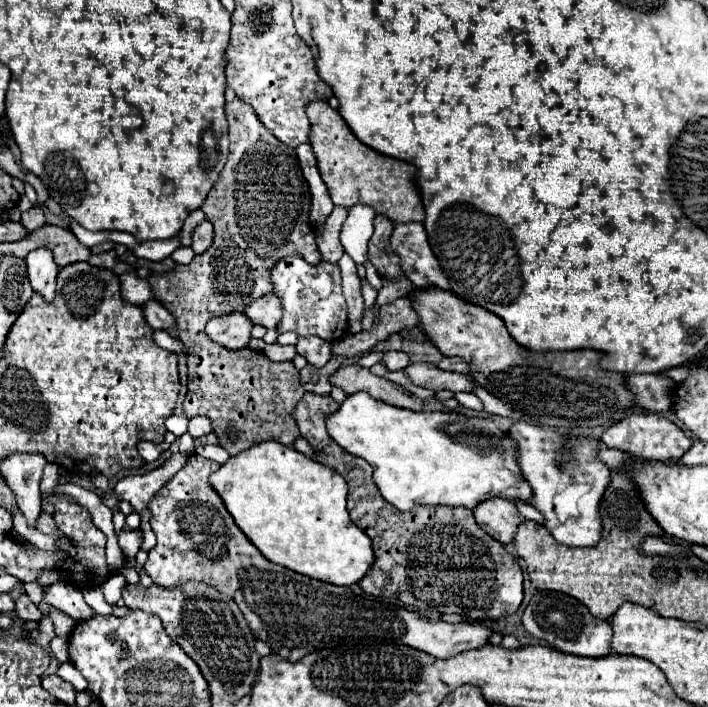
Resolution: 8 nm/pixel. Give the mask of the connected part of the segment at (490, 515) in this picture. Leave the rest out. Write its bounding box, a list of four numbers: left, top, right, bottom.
[474,498,522,544]

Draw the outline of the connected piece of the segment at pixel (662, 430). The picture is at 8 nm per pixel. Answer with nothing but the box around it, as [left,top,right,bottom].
[602,414,692,460]

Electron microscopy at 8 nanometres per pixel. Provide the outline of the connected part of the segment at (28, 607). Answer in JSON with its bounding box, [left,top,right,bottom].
[16,594,42,620]

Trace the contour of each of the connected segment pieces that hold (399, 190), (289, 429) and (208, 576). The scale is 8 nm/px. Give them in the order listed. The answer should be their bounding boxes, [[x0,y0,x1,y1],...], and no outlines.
[[306,102,424,222],[148,100,322,456],[144,454,492,662]]

